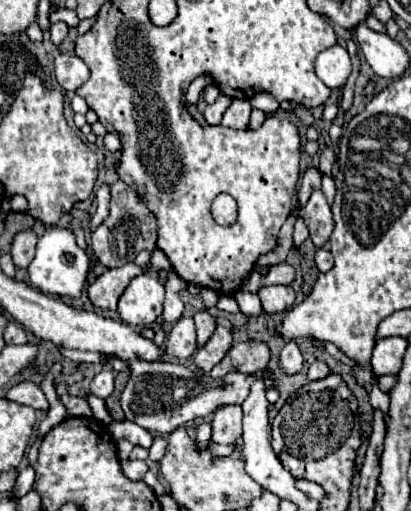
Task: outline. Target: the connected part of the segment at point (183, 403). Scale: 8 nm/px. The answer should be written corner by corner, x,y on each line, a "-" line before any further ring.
126,361
130,367
130,379
126,389
120,395
120,405
128,421
144,427
150,433
168,435
180,425
186,425
194,419
204,419
224,405
242,405
250,393
254,381
262,379
266,389
276,387
276,379
270,369
256,371
252,375
234,371
224,377
212,379
208,373
194,373
176,363
162,361

